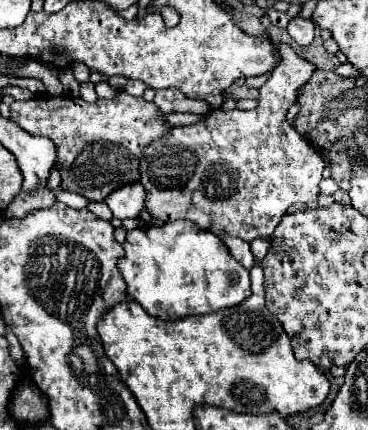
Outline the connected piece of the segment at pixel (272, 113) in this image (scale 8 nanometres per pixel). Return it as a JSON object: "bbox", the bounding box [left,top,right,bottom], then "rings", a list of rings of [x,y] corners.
{"bbox":[141,42,325,242],"rings":[[[279,42],[277,48],[281,54],[281,64],[259,88],[257,108],[247,112],[211,110],[205,122],[175,126],[169,136],[151,142],[145,148],[141,158],[141,184],[147,192],[145,206],[151,216],[163,222],[185,218],[219,238],[235,236],[245,242],[253,242],[255,238],[271,236],[291,204],[311,202],[319,196],[319,182],[325,164],[321,156],[287,122],[287,112],[295,102],[297,88],[311,78],[315,66],[311,62],[303,62],[285,42]]]}

